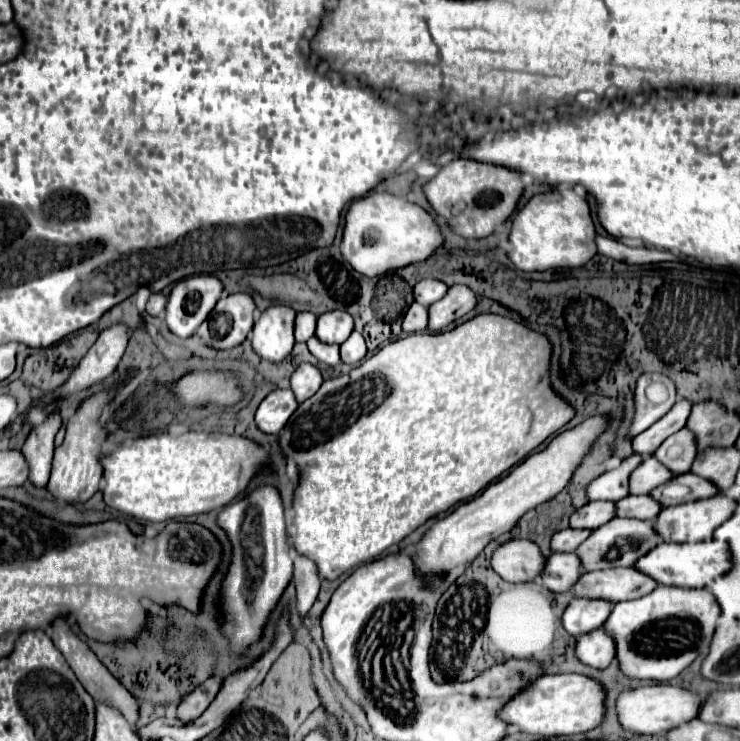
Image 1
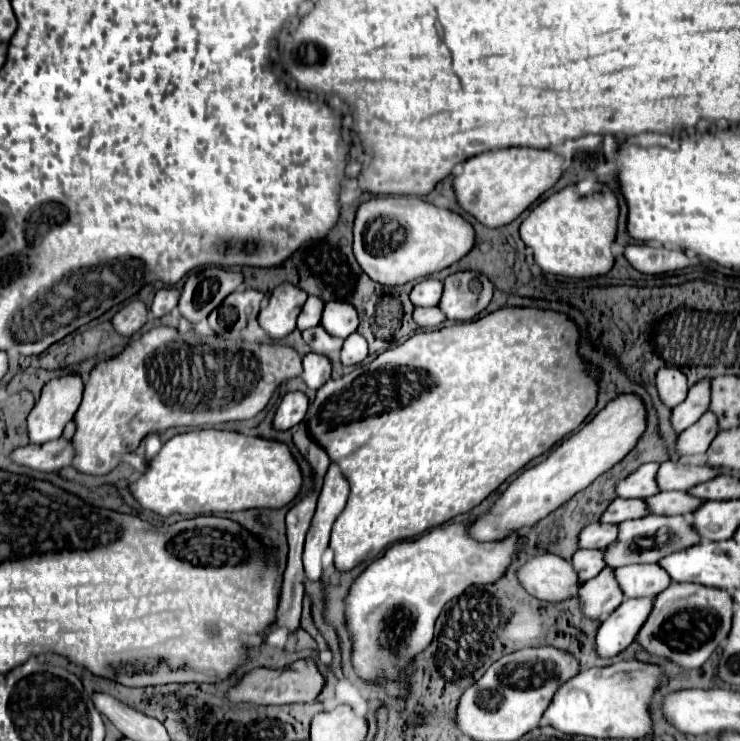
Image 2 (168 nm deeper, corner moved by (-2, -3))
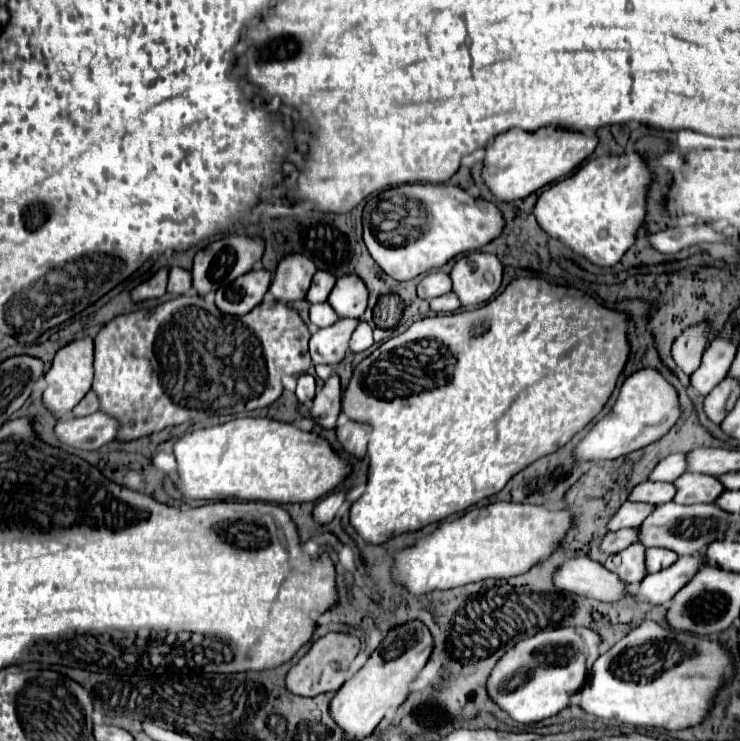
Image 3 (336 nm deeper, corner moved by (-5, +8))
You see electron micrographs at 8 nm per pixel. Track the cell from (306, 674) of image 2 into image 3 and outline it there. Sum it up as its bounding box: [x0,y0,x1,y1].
[285,633,359,697]

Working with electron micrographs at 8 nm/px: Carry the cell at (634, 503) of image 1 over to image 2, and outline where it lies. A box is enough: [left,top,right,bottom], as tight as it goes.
[646,492,704,516]

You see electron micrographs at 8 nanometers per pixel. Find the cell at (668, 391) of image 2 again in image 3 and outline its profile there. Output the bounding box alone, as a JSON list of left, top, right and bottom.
[671,323,709,375]

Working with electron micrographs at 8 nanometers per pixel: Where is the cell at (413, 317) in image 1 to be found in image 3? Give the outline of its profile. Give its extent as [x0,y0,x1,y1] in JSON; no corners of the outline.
[429,291,461,313]

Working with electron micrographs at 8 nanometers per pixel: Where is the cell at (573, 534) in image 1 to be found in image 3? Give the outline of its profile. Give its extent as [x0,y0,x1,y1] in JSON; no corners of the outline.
[609,501,653,531]

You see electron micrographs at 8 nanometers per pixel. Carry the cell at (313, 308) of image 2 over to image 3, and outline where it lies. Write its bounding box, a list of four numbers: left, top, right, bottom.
[305,271,335,305]

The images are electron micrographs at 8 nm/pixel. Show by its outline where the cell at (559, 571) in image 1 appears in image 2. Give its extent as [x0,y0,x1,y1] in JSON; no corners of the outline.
[572,550,606,584]

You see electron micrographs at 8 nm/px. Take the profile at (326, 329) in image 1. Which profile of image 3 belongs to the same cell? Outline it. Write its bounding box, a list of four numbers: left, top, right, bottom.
[327,275,367,317]

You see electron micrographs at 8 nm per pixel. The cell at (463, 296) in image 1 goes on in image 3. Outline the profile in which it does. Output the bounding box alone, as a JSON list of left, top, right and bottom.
[451,253,503,307]

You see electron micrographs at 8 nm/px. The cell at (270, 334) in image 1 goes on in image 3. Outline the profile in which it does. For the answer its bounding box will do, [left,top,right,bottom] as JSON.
[269,255,315,303]

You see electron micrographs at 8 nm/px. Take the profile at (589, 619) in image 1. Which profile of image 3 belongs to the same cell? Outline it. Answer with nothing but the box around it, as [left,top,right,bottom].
[605,543,645,585]

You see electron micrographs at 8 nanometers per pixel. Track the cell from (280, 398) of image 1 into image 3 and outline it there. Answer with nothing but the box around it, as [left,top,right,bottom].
[297,373,315,403]

